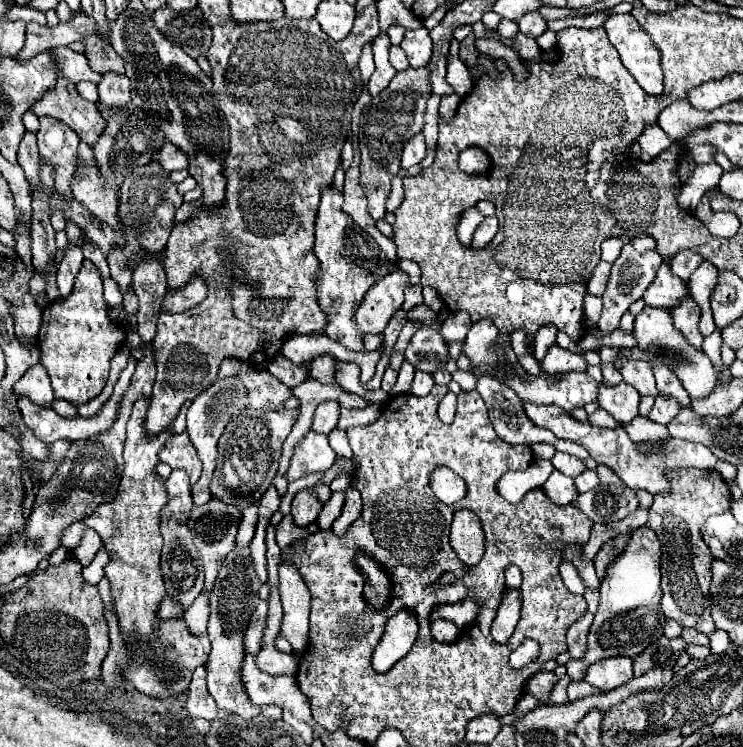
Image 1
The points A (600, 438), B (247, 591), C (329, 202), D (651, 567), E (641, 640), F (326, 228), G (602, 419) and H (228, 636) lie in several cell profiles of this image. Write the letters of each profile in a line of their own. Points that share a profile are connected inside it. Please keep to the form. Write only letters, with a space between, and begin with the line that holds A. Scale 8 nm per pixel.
A
B H
C F
D E
G

